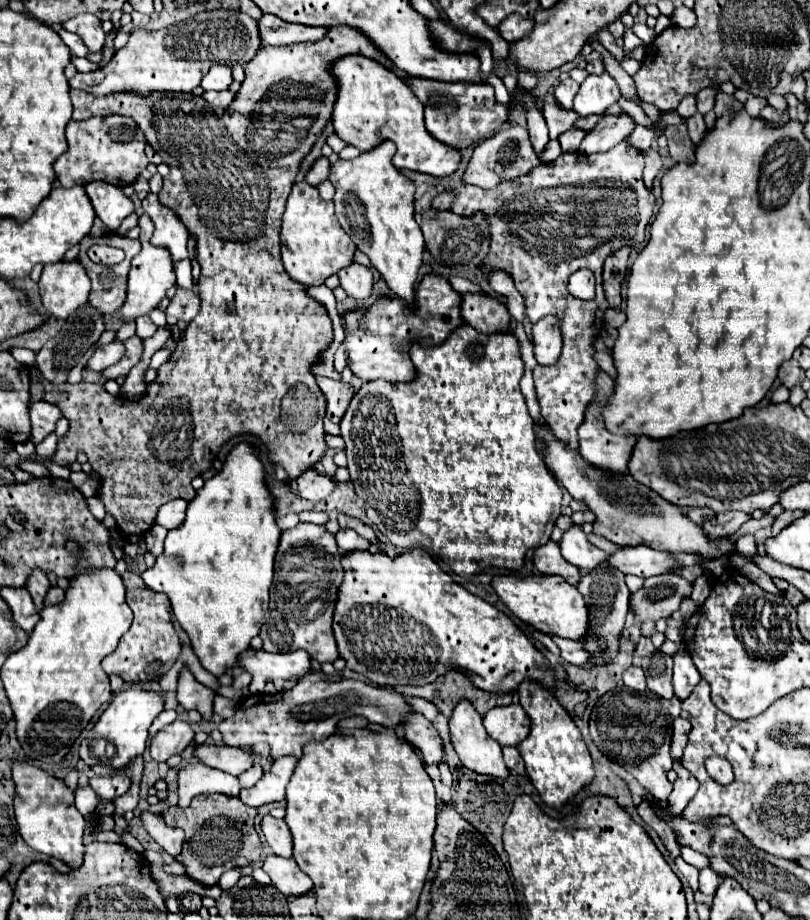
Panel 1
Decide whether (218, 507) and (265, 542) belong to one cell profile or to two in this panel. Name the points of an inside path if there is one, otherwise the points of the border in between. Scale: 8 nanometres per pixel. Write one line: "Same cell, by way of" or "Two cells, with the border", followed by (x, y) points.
Same cell, by way of (240, 528)

